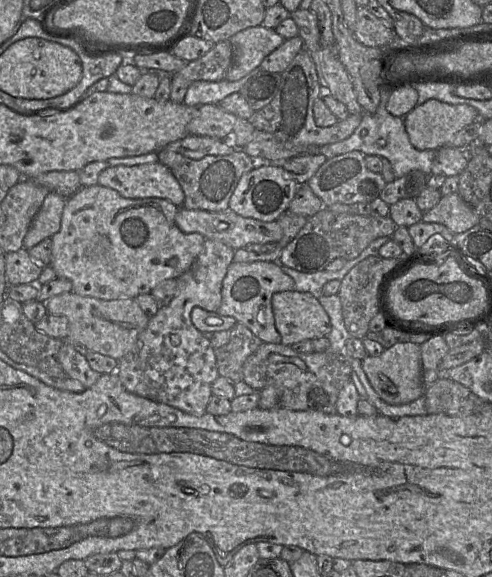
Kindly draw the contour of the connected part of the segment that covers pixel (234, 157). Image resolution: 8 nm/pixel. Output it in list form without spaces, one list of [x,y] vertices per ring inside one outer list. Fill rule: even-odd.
[[[168,148],[156,153],[158,161],[171,170],[183,189],[185,200],[182,207],[190,210],[230,210],[229,201],[241,176],[257,166],[257,160],[244,151],[234,151],[229,155],[207,155],[199,160],[190,159]]]

